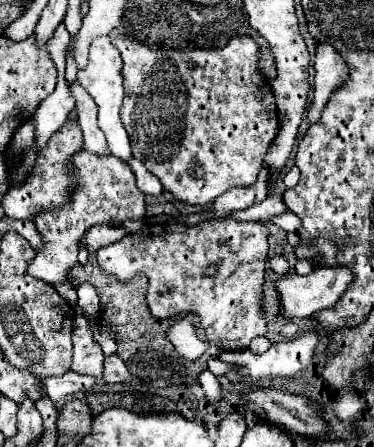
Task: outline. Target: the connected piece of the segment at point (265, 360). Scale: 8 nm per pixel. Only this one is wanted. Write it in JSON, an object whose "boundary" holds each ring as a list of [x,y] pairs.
{"boundary":[[[306,333],[294,341],[274,343],[262,355],[254,355],[248,349],[240,349],[240,351],[232,351],[232,353],[220,353],[218,357],[222,361],[230,361],[234,365],[246,367],[248,375],[292,377],[292,375],[296,375],[308,367],[316,343],[318,343],[318,335]]]}

